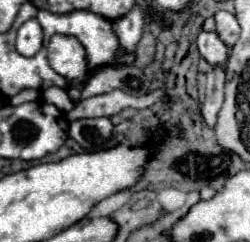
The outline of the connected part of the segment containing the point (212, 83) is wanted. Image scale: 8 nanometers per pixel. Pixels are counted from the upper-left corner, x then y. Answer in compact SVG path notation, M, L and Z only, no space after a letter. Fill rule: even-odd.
M210 67L206 73L206 99L202 107L202 117L208 125L216 125L218 111L224 103L224 87L226 87L226 67Z

